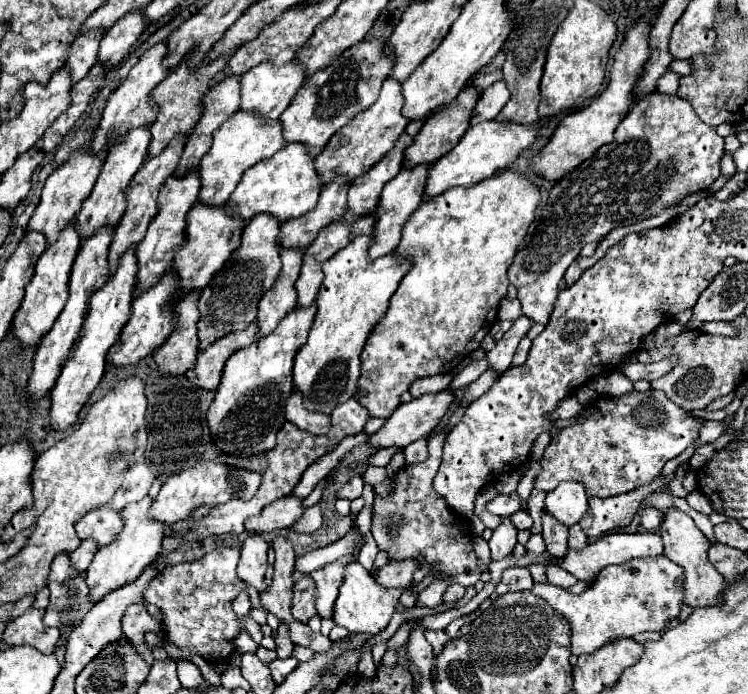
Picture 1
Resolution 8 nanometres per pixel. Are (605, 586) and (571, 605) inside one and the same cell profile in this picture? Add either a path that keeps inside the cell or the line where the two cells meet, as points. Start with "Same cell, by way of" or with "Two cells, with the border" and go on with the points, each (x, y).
Same cell, by way of (589, 597)

